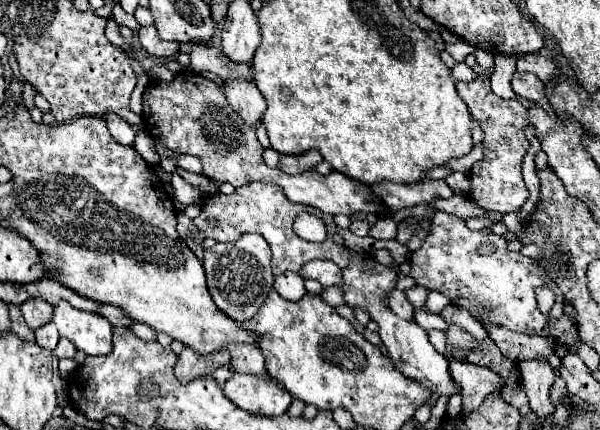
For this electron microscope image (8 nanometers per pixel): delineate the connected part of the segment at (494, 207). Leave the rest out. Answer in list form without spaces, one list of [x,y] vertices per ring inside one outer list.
[[[479,73],[477,79],[471,83],[459,81],[457,91],[459,91],[459,97],[467,103],[473,119],[477,119],[477,123],[485,131],[483,159],[473,165],[473,191],[469,197],[487,211],[497,211],[497,213],[519,211],[529,197],[529,191],[521,175],[523,157],[529,149],[529,141],[523,133],[523,127],[529,119],[527,109],[517,99],[505,101],[497,97],[491,91],[489,75],[483,75],[483,73]]]

